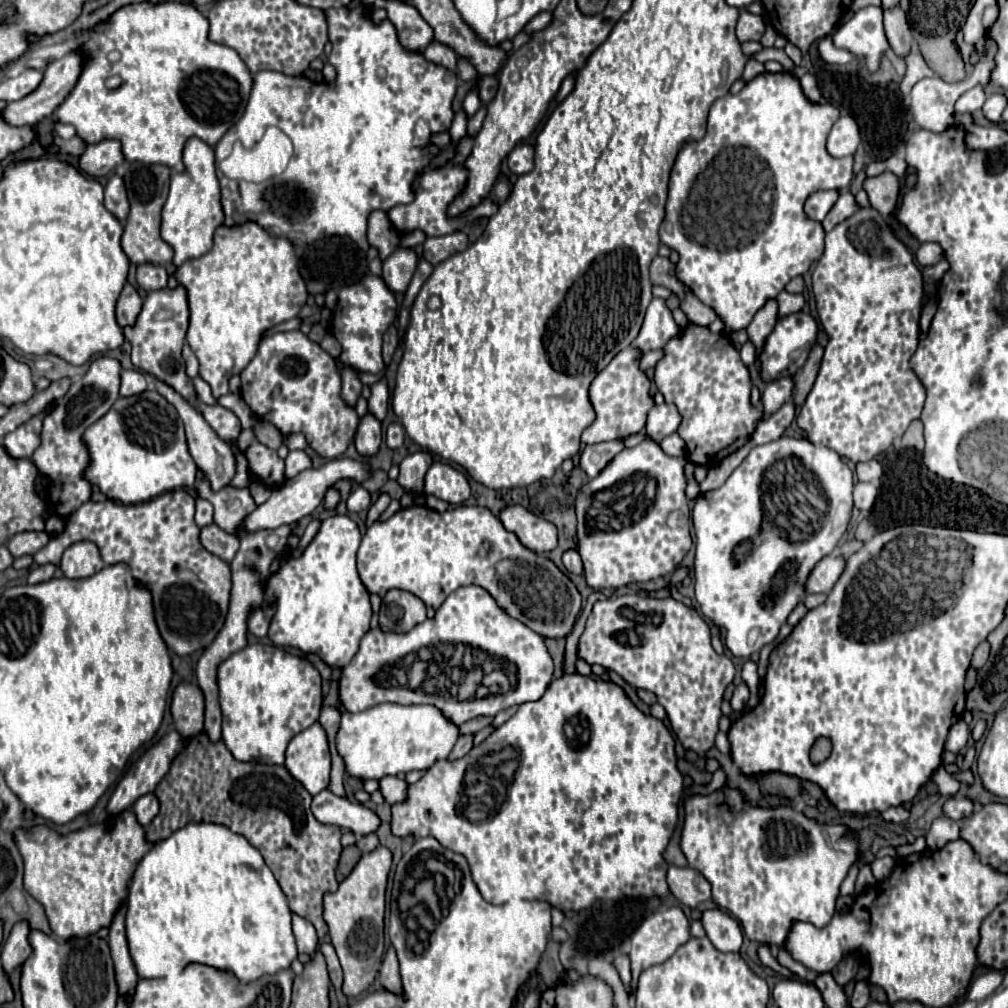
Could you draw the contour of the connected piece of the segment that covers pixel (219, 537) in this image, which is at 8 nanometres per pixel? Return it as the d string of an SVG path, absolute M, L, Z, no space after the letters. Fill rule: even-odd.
M208 525L200 531L200 541L202 545L214 553L216 557L224 559L226 563L232 561L232 555L236 555L236 547L240 547L240 539L228 535L226 531L222 531L216 525Z

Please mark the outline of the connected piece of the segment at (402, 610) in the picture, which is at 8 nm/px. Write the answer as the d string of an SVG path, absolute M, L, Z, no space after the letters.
M392 589L382 597L380 627L386 631L404 633L426 619L426 605L408 591Z

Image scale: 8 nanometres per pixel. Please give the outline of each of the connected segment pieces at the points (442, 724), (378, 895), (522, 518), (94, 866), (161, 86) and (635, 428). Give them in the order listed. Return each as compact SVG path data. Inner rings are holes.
M384 703L362 713L340 713L336 751L344 761L346 775L368 781L386 775L404 775L414 769L428 769L432 763L448 757L456 739L458 727L446 721L436 707Z
M378 845L374 851L364 853L358 861L358 865L354 867L354 871L340 883L336 893L328 893L324 897L324 921L330 927L330 939L332 945L338 953L338 959L342 963L344 969L344 993L348 997L360 995L362 991L366 991L370 987L370 983L374 981L374 977L378 975L380 963L382 963L382 955L384 955L384 891L386 891L386 881L388 881L388 873L390 873L390 865L392 865L392 853L388 847Z
M520 505L506 507L500 513L500 521L508 531L512 531L520 539L520 543L524 547L528 547L534 553L552 551L558 545L556 527L552 523L548 523L546 519L532 515L530 511L526 511Z
M130 809L122 811L114 819L114 825L110 829L108 823L98 823L70 835L58 835L56 831L50 831L42 825L28 831L18 829L16 843L24 857L24 887L34 899L44 905L50 927L54 935L62 941L86 939L88 935L98 933L102 927L110 927L116 911L120 911L120 907L128 899L128 887L136 865L150 849L148 841L144 839L144 827L136 821L136 815Z
M188 3L126 5L108 19L108 25L110 29L94 31L90 33L90 41L82 43L86 63L74 91L56 111L58 121L74 125L78 137L86 143L118 139L124 159L130 163L160 163L182 173L182 149L190 137L198 137L214 147L240 119L252 89L252 73L234 49L208 39L208 19ZM112 77L120 79L114 87L108 85Z
M628 347L620 351L606 367L598 373L598 377L590 385L590 401L596 411L596 421L582 433L584 445L594 445L602 441L614 441L614 439L626 439L628 435L642 433L646 425L646 413L654 405L654 399L650 397L650 379L640 369L642 351L636 351L636 347Z

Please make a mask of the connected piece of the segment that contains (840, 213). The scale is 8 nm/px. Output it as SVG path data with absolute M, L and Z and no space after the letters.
M844 191L844 193L838 197L836 205L834 205L834 207L830 209L830 213L826 215L826 219L822 221L824 231L834 229L834 225L838 225L838 223L842 223L844 219L848 219L856 209L858 209L856 197L854 197L850 191Z

